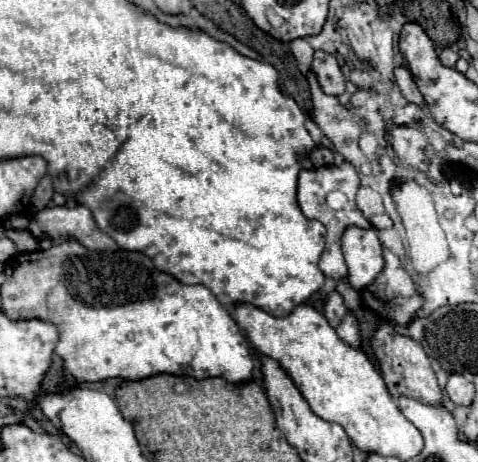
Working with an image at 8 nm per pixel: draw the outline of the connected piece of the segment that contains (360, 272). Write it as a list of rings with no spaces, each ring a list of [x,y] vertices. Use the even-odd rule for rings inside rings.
[[[348,227],[342,237],[342,253],[348,265],[348,281],[356,291],[370,285],[384,267],[382,245],[374,229]]]

